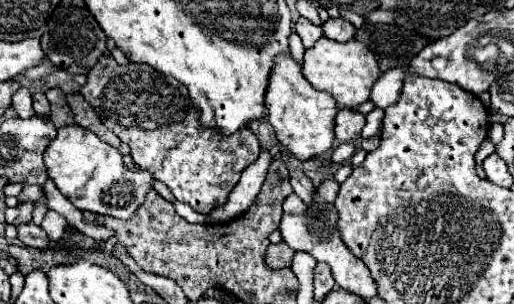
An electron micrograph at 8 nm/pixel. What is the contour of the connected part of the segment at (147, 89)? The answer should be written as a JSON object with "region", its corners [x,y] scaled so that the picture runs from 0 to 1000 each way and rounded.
{"region":[[[198,191],[171,237],[171,270],[156,289],[156,309],[183,349],[202,414],[253,480],[265,546],[288,559],[300,592],[331,618],[342,658],[370,671],[389,704],[440,671],[471,559],[498,533],[506,507],[502,454],[486,421],[451,447],[393,421],[366,296],[296,217],[233,217],[222,191]]]}

